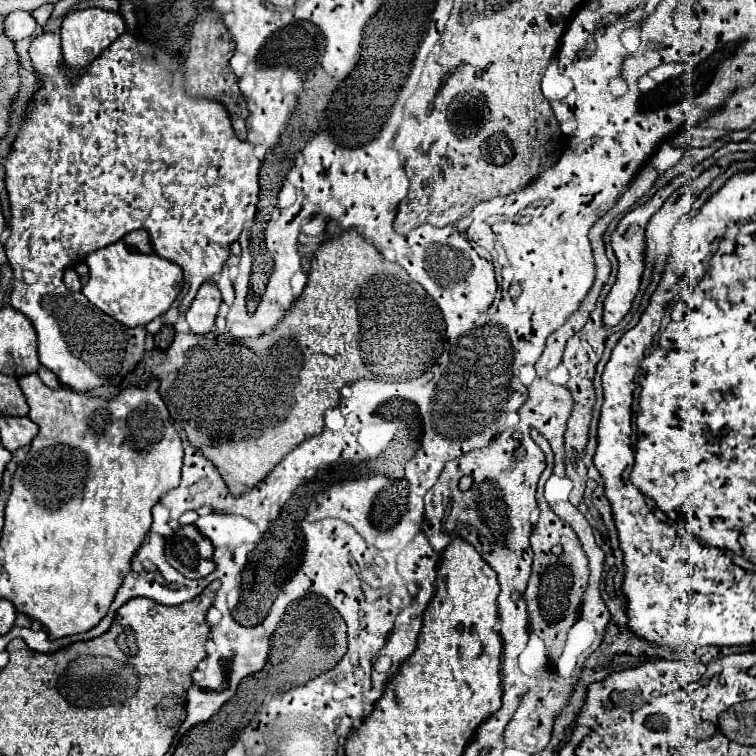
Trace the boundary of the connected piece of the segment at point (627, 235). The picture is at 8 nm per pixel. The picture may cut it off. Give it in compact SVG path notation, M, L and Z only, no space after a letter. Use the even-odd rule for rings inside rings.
M703 160L701 164L697 164L695 168L691 168L689 172L685 172L685 174L681 174L681 176L673 178L667 186L659 188L659 190L657 190L657 192L655 192L655 194L653 194L653 196L651 196L645 204L641 204L641 206L637 206L637 208L629 210L629 212L627 212L627 214L619 220L619 224L617 224L615 232L611 234L611 246L613 246L613 250L615 250L615 256L617 256L619 268L617 268L615 284L613 284L611 292L607 294L607 298L605 298L605 302L603 302L603 326L605 326L605 328L613 328L613 326L617 326L617 324L623 320L623 316L629 312L631 302L633 302L633 298L635 298L635 294L637 294L637 290L639 290L641 272L643 272L645 226L647 226L649 218L653 216L653 212L655 212L655 210L659 210L659 208L661 208L661 204L669 198L669 194L671 194L671 192L675 192L679 186L687 184L691 178L697 178L697 176L699 176L701 172L705 172L709 166L711 166L711 164L709 164L707 160Z

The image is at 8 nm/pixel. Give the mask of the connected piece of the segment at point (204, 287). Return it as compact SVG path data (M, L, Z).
M203 282L199 286L199 292L185 312L185 320L191 326L191 332L195 334L207 334L211 332L215 324L215 316L221 304L221 292L213 282Z

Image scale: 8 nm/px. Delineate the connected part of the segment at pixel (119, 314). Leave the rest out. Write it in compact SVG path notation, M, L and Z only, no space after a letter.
M123 240L91 252L85 264L89 266L89 280L81 292L93 306L113 316L123 326L145 326L165 314L183 286L183 270L177 264L157 254L135 252L127 248Z

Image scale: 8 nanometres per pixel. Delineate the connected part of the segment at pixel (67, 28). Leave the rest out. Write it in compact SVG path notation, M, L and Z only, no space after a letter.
M79 10L73 14L67 14L61 24L61 40L63 40L63 60L71 64L69 68L81 70L91 60L95 60L113 40L117 40L121 34L127 32L125 20L117 12L109 10Z

